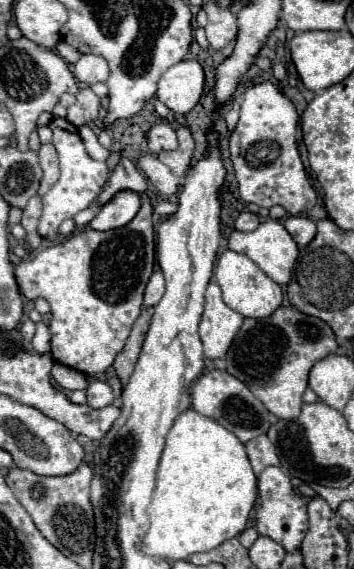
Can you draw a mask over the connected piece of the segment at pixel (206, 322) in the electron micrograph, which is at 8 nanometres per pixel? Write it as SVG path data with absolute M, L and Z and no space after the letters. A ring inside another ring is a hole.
M216 283L208 285L204 315L200 321L200 339L204 345L204 355L208 359L220 359L232 345L234 335L242 327L244 317L230 309L222 301L220 287Z

